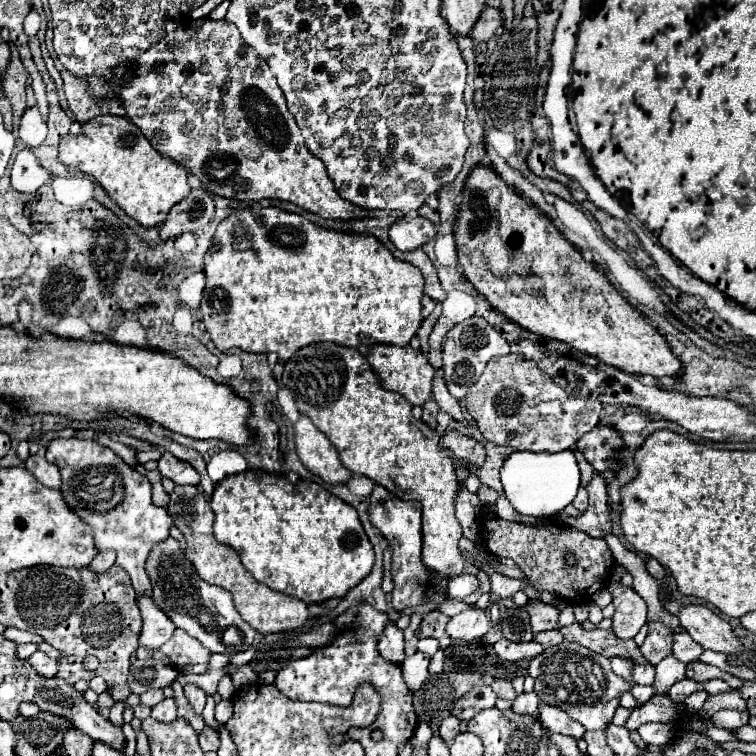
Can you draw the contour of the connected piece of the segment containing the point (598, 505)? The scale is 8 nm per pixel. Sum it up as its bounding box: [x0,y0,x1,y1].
[557,474,610,536]

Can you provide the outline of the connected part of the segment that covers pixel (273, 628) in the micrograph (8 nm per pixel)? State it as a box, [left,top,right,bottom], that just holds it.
[168,486,308,634]

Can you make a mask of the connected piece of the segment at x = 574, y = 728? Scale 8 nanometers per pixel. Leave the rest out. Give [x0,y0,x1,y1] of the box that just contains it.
[540,704,586,738]

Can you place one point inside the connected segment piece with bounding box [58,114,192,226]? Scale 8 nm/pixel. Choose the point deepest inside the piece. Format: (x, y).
(110, 148)

